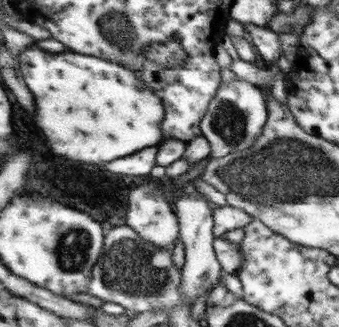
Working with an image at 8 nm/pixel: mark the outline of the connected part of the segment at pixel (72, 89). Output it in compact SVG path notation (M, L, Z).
M35 45L26 47L20 55L20 61L29 87L37 93L35 99L41 111L35 115L35 121L49 137L55 153L71 157L73 161L101 165L139 153L147 147L160 146L166 139L163 133L163 123L166 123L167 117L166 102L146 82L141 81L139 89L139 77L133 75L131 69L93 55L81 55L73 51L51 53Z

